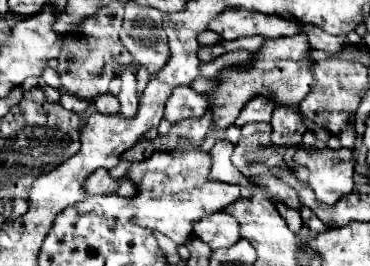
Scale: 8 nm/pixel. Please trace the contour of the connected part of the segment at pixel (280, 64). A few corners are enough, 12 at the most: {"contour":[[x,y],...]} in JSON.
{"contour":[[307,36],[265,40],[207,94],[213,128],[255,96],[299,104],[313,86]]}

